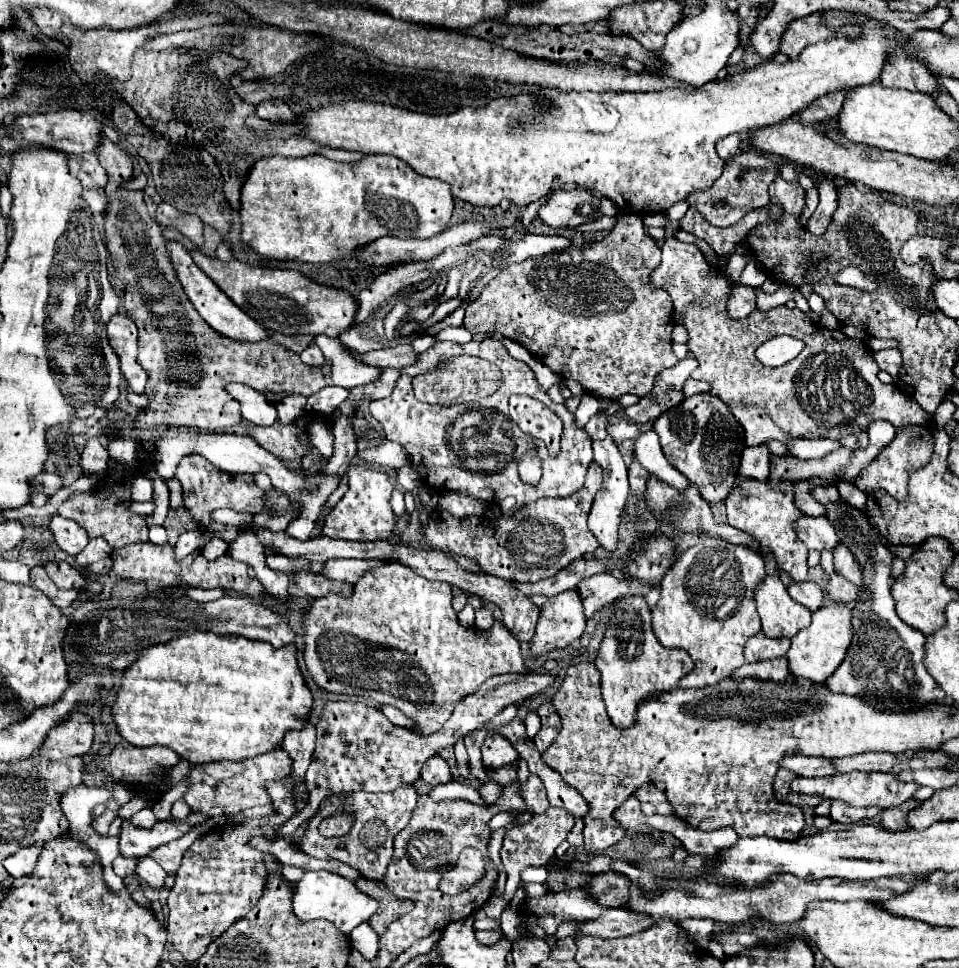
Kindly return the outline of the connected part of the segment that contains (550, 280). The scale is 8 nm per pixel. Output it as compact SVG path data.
M620 214L618 216L618 224L616 228L606 236L606 238L620 238L620 240L600 240L594 244L582 244L576 246L572 244L566 250L558 250L558 252L550 252L544 256L536 256L536 258L528 258L520 264L510 264L506 266L490 284L484 286L482 294L470 302L466 306L466 318L464 318L464 328L470 330L472 334L502 334L518 344L522 344L534 358L538 358L540 362L544 362L546 366L550 366L550 370L554 370L560 378L572 378L576 382L582 384L582 388L596 396L596 398L606 398L606 400L618 400L622 394L636 394L636 396L646 396L652 386L654 386L654 378L666 368L672 367L679 361L672 354L672 328L674 328L674 308L672 308L672 300L670 296L662 290L662 288L654 288L654 284L650 284L650 274L654 272L654 268L658 268L660 264L660 248L656 246L656 242L646 236L644 232L644 224L642 218L636 214Z

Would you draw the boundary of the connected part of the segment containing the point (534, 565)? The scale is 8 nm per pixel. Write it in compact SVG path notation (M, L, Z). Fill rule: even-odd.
M592 462L586 474L586 484L578 492L566 497L540 498L522 506L512 516L502 516L494 522L484 522L484 518L480 516L458 518L446 510L436 508L430 514L430 520L422 524L424 538L420 540L420 548L428 550L430 546L438 552L466 556L482 566L482 572L498 576L502 580L538 582L550 578L558 570L566 568L572 560L584 558L598 548L598 542L594 540L594 536L590 536L586 528L586 516L600 486L602 468ZM530 570L538 570L542 574L530 574Z

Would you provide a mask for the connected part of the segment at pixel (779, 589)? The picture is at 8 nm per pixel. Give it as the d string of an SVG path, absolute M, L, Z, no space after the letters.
M778 572L768 574L758 584L754 600L762 620L762 632L770 638L792 638L812 620L812 612L788 596Z

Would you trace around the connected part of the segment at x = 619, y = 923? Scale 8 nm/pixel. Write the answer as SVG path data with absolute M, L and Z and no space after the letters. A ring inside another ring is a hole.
M618 906L608 912L602 912L596 920L588 920L582 924L576 922L562 922L556 930L556 940L562 940L566 936L578 938L578 936L598 936L598 938L622 938L630 936L634 932L640 932L644 928L650 928L650 920L642 916L642 920L634 920L626 908Z

